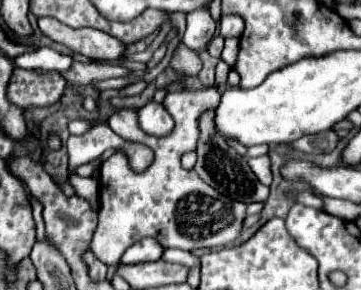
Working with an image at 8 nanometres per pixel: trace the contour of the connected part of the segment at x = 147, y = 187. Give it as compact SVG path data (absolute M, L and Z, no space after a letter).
M209 87L203 91L175 91L167 93L163 107L175 119L175 131L167 139L153 139L153 135L143 135L135 123L135 111L123 109L109 119L109 127L125 141L143 143L153 149L153 163L141 171L133 173L123 151L113 153L103 161L99 169L99 225L91 243L91 251L105 265L115 265L123 251L143 237L153 237L161 247L177 247L183 251L191 249L213 249L233 243L243 229L247 205L241 201L227 199L207 183L203 183L195 171L185 171L181 167L181 155L193 151L199 129L197 121L201 111L219 105L219 91Z

